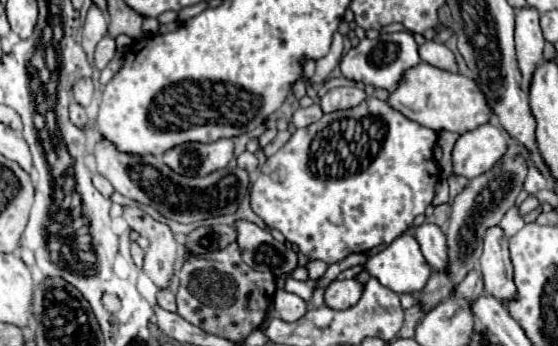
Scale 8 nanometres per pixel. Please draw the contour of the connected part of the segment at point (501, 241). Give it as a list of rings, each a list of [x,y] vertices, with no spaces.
[[[491,226],[485,232],[479,270],[485,280],[485,290],[489,294],[499,298],[501,302],[507,302],[517,296],[515,284],[513,284],[513,266],[509,258],[507,238],[499,226]]]

